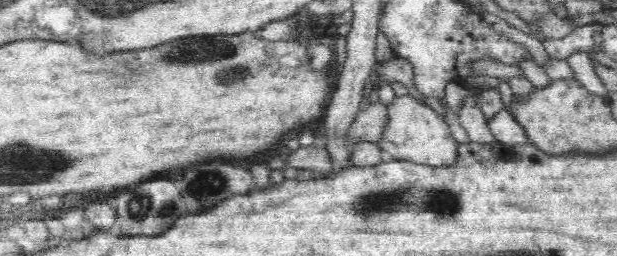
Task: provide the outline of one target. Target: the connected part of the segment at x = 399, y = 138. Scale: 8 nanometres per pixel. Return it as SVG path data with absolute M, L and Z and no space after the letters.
M408 94L396 97L388 106L390 124L381 141L377 142L381 150L390 154L395 161L409 161L431 167L459 164L461 145L455 141L449 124L439 114Z

